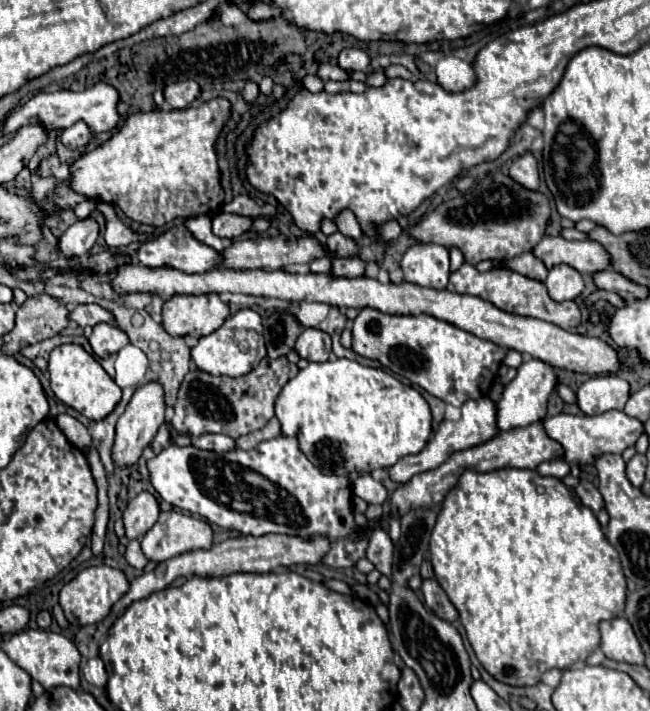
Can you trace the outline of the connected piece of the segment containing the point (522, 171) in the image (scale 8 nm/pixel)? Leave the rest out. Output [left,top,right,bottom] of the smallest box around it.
[510,153,540,191]

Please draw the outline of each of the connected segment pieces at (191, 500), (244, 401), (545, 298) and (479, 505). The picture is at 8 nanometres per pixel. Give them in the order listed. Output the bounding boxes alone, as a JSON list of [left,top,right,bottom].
[[148,435,370,569],[170,357,298,439],[448,263,580,331],[430,469,626,687]]

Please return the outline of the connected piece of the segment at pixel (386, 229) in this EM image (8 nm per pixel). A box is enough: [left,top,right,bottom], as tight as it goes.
[380,221,402,241]

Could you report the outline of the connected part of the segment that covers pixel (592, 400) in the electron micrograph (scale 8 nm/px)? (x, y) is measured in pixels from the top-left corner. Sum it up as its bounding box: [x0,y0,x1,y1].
[576,375,628,415]

